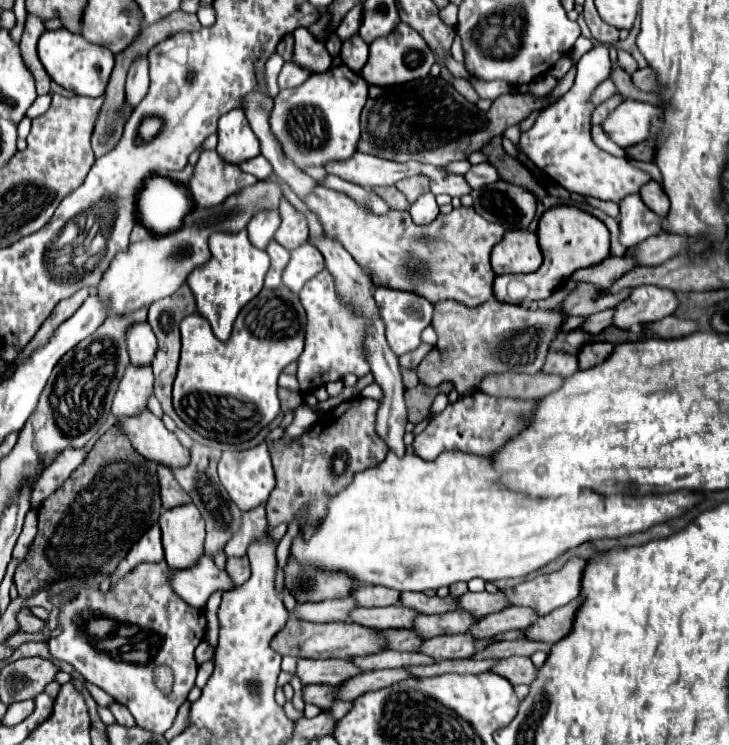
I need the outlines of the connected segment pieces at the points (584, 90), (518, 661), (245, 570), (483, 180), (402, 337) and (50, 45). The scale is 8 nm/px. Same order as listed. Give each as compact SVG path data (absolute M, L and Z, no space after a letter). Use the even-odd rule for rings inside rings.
M594 45L588 53L580 57L576 69L578 73L572 89L538 113L534 125L526 133L522 133L520 147L552 181L566 187L570 193L620 203L628 193L638 193L640 185L646 185L652 177L632 165L630 159L620 159L602 151L598 145L594 145L590 137L592 113L596 109L590 97L598 83L608 79L612 71L608 47Z
M530 657L500 659L492 671L502 675L502 677L506 677L506 679L510 679L512 685L520 685L520 683L530 685L536 679L536 675L538 675L538 669L530 661Z
M230 557L226 561L226 571L236 585L242 585L250 577L250 563L248 557Z
M480 163L480 165L472 165L472 169L464 175L464 179L468 181L468 185L472 189L480 189L484 185L490 185L490 183L496 183L500 179L498 171L494 165L490 163Z
M376 289L374 293L376 305L380 309L380 315L386 323L386 337L396 355L404 355L414 351L420 345L420 333L430 325L432 321L432 305L424 301L422 297L416 297L412 293L394 291L394 289Z
M56 29L56 31L46 31L40 41L38 41L38 57L58 85L64 89L72 89L76 95L86 95L86 97L100 97L104 95L104 85L108 83L108 77L112 73L112 61L114 55L90 41L86 41L82 35L70 33L68 29Z

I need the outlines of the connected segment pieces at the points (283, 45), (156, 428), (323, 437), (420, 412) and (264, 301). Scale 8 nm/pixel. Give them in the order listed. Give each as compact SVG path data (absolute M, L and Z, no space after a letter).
M288 35L288 37L284 37L280 43L278 43L278 55L282 55L284 57L284 61L288 63L288 61L292 61L292 51L294 51L294 39L292 39L292 35Z
M150 411L140 413L140 417L128 417L116 423L130 437L134 449L154 463L168 469L186 467L190 463L190 451L182 447L174 433L170 433L162 419Z
M354 397L320 415L320 419L304 435L296 437L296 441L268 441L276 473L276 489L266 503L270 527L278 527L280 523L288 525L304 511L304 517L298 521L300 533L304 539L310 539L328 511L328 501L348 487L358 471L376 467L384 461L388 447L380 441L380 437L376 437L375 431L378 407L379 402L374 399Z
M418 385L414 389L406 391L406 407L408 407L408 421L410 423L420 423L426 419L428 409L434 401L434 397L442 393L438 387L426 387L426 385Z
M284 285L278 289L262 289L258 297L240 311L236 319L236 339L232 337L230 343L218 341L210 329L210 323L202 315L194 313L184 317L180 323L182 355L174 381L174 411L178 417L202 437L220 443L238 445L256 437L280 413L278 377L282 369L296 361L304 351L302 329L306 329L306 311L298 295Z

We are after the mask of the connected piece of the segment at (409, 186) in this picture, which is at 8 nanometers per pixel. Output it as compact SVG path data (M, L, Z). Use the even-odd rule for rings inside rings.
M416 175L416 177L410 177L410 179L400 181L400 183L396 185L396 189L406 195L408 203L414 203L422 193L428 193L430 181L428 181L428 177L424 177L424 175Z

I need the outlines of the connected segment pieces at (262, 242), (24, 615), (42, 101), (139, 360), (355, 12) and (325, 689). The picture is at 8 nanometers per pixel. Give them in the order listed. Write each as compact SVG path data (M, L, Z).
M278 211L272 213L258 213L250 225L248 225L248 239L254 247L266 249L266 245L272 241L276 229L280 225L280 215Z
M22 609L20 615L18 615L18 621L20 621L20 629L26 631L26 633L38 633L38 631L42 631L44 625L46 625L42 619L34 617L30 609Z
M42 95L42 97L38 97L38 99L30 105L30 109L28 109L28 113L26 113L26 115L28 115L30 119L40 117L42 113L46 113L46 111L48 111L50 101L52 101L52 95Z
M148 323L132 325L126 333L128 337L128 353L130 353L130 363L132 365L150 365L154 355L156 355L156 337L150 329Z
M356 5L356 7L350 9L350 13L342 19L342 23L340 23L338 29L336 29L336 35L338 35L342 41L350 39L352 35L358 33L360 19L362 19L362 5Z
M306 685L304 687L304 701L306 703L314 703L320 709L326 711L336 701L336 695L332 691L334 691L332 685L330 687L328 685Z

